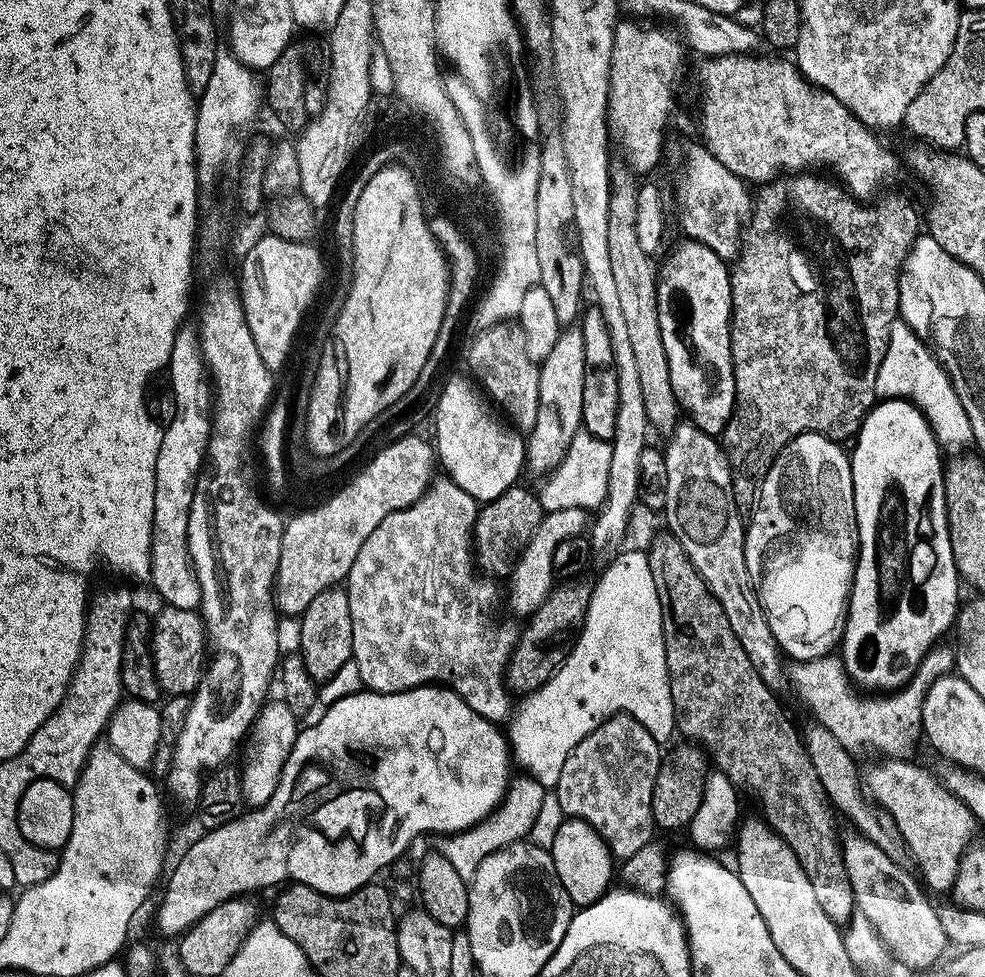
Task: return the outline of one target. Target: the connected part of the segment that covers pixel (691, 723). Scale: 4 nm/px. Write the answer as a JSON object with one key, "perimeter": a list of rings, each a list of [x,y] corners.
{"perimeter":[[[663,535],[653,538],[652,545],[646,548],[646,555],[664,611],[666,666],[679,735],[684,735],[685,741],[702,746],[711,763],[724,772],[730,782],[741,789],[749,788],[760,799],[764,807],[763,819],[797,855],[802,870],[814,886],[819,905],[836,925],[847,925],[858,912],[856,895],[847,876],[841,833],[838,830],[836,832],[836,820],[832,817],[834,808],[816,773],[805,737],[796,729],[787,710],[780,705],[776,697],[779,695],[770,686],[766,686],[758,670],[754,670],[754,662],[750,662],[746,650],[742,650],[742,642],[738,642],[726,618],[726,610],[722,610],[722,602],[710,594],[710,586],[706,586],[694,562],[690,562],[690,554],[682,550],[682,542],[678,542],[674,535]]]}

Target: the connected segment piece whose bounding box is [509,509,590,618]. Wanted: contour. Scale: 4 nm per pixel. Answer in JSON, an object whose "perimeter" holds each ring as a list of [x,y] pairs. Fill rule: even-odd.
{"perimeter":[[[582,509],[560,510],[545,515],[534,538],[531,539],[530,546],[520,556],[519,562],[510,574],[510,606],[516,615],[530,618],[544,607],[556,588],[554,555],[557,554],[558,546],[580,537],[583,531],[587,531],[589,524],[589,513]]]}

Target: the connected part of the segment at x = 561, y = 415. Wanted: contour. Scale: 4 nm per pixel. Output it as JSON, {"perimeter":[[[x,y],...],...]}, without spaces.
{"perimeter":[[[568,326],[558,338],[558,346],[539,365],[540,369],[540,405],[538,422],[527,437],[527,471],[551,474],[563,462],[570,450],[574,436],[584,428],[584,390],[586,388],[586,342],[584,329],[580,326]]]}

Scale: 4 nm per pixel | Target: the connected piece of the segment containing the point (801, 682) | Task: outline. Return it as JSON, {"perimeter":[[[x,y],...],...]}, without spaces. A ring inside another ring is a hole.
{"perimeter":[[[944,647],[933,648],[903,688],[881,696],[865,696],[857,691],[844,669],[843,659],[836,654],[823,656],[821,660],[803,661],[804,672],[796,672],[793,676],[791,673],[790,684],[796,687],[801,702],[820,719],[817,721],[823,727],[834,734],[843,748],[851,752],[862,747],[872,748],[888,756],[884,758],[906,760],[913,757],[910,755],[924,738],[923,706],[929,690],[940,678],[957,671],[957,649]]]}

